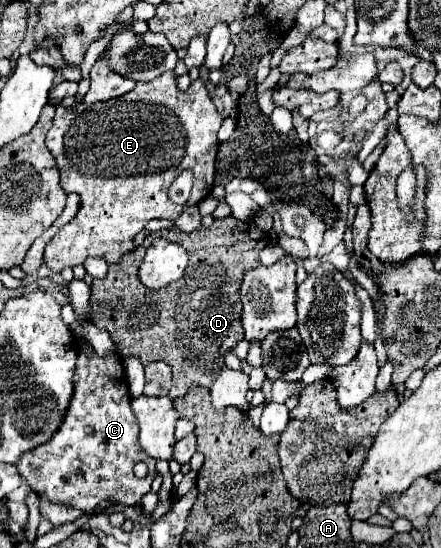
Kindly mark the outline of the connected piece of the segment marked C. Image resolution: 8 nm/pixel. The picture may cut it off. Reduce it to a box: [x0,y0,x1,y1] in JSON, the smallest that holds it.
[16,344,156,512]

